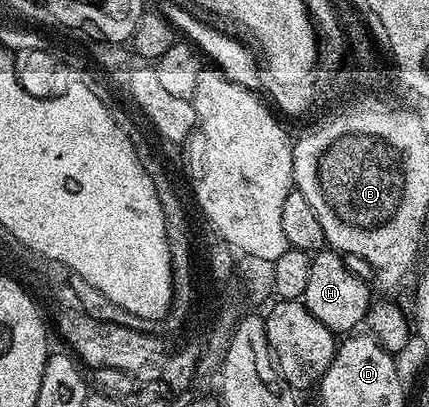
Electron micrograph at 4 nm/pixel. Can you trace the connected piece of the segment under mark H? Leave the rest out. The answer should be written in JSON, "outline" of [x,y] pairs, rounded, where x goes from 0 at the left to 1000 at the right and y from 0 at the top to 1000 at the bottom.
{"outline":[[[753,612],[727,634],[727,671],[718,678],[718,710],[709,710],[702,742],[762,808],[781,818],[816,818],[846,801],[848,786],[860,776],[867,752],[862,735],[865,698],[823,676],[807,658],[809,639],[776,612]]]}

